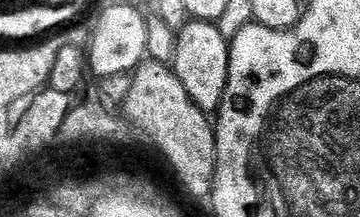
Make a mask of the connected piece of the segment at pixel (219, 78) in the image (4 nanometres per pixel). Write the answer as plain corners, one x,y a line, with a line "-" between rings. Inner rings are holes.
188,20
176,35
176,75
197,108
205,112
221,109
230,86
230,42
227,37
224,39
220,28
215,22

